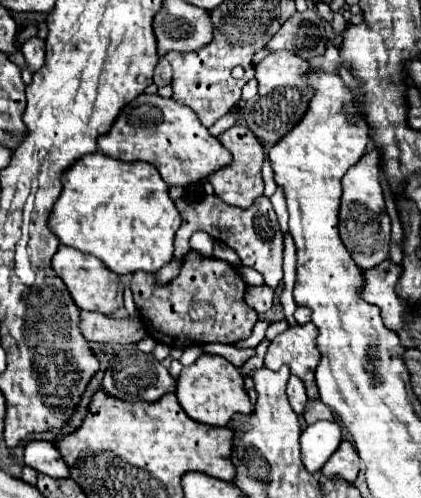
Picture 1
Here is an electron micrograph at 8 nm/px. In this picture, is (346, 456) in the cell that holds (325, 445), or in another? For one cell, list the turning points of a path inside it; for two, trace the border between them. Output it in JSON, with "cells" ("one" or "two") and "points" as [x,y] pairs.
{"cells":"two","points":[[320,475],[322,466],[332,457],[332,454],[336,453],[343,440]]}

